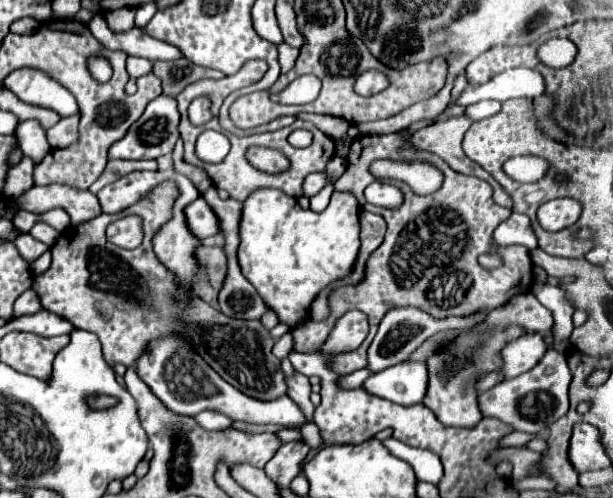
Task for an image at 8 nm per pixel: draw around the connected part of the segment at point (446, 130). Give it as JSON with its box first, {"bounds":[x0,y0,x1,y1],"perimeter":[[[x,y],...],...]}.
{"bounds":[410,117,512,209],"perimeter":[[[452,117],[452,119],[446,119],[446,121],[436,121],[432,125],[426,125],[426,127],[418,129],[412,135],[410,143],[414,143],[414,147],[428,149],[428,151],[436,153],[458,173],[474,175],[478,179],[488,181],[494,189],[494,201],[498,205],[510,209],[512,207],[510,195],[496,183],[496,179],[492,179],[490,173],[486,173],[478,163],[470,161],[460,147],[462,137],[464,137],[464,133],[470,125],[472,125],[472,119],[458,119],[458,117]]]}

